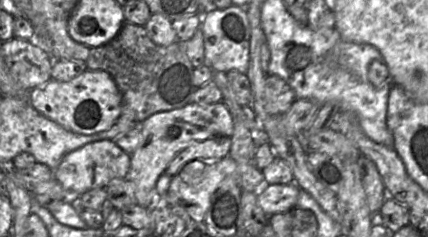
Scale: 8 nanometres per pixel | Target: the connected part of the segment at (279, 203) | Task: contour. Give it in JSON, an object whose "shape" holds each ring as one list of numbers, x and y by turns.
{"shape":[[294,181,289,184,264,184,256,192,257,204,268,217,285,213,296,207,300,189]]}

